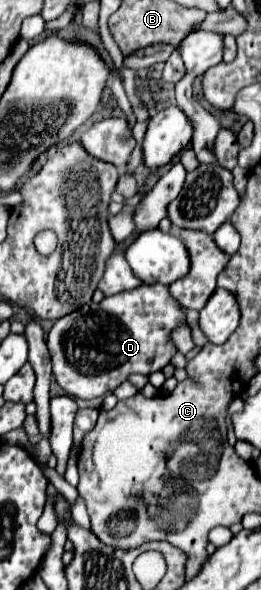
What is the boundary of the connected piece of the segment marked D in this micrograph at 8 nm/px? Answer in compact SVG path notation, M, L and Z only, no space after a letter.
M141 286L137 290L121 292L103 298L99 304L89 302L73 314L59 318L47 336L47 346L53 362L53 376L57 384L71 396L81 400L93 400L113 392L129 374L145 374L161 370L175 354L175 346L169 342L169 330L183 318L177 302L169 300L167 286Z

